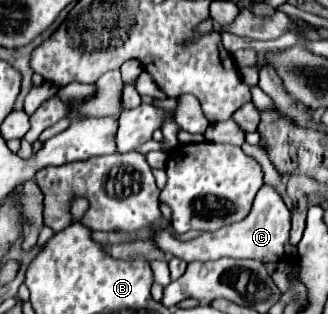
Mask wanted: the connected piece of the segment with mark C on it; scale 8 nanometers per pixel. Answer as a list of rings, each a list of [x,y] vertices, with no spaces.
[[[262,185],[262,189],[258,191],[256,199],[254,199],[254,207],[250,211],[250,215],[246,219],[242,219],[240,223],[232,223],[228,227],[222,227],[218,231],[212,233],[202,233],[196,239],[190,241],[180,241],[170,237],[168,231],[156,227],[154,235],[152,235],[152,243],[154,247],[172,253],[178,259],[184,259],[186,263],[192,261],[216,261],[222,257],[234,257],[234,259],[256,259],[256,261],[276,261],[284,257],[284,243],[288,241],[288,233],[290,233],[290,211],[282,201],[282,195],[272,187],[272,185]]]

